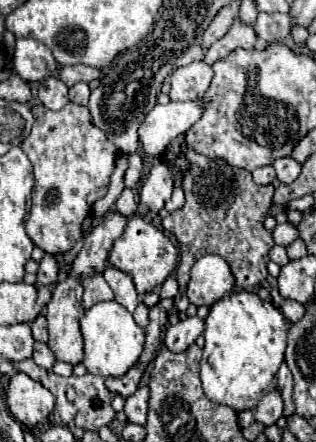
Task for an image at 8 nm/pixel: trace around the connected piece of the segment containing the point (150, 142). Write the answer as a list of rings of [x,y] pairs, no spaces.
[[[194,99],[188,103],[170,101],[168,105],[156,105],[140,125],[144,153],[162,155],[172,139],[186,133],[202,117],[206,103],[206,99]]]

